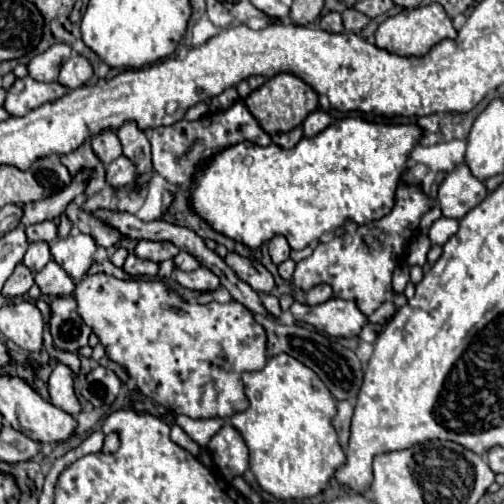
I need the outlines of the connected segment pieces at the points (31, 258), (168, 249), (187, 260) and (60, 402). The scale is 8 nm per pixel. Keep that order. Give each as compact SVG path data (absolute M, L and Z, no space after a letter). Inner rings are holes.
M32 242L24 254L24 266L28 266L32 270L32 274L36 274L38 270L42 270L48 262L50 262L50 250L46 242Z
M140 240L134 248L134 254L142 260L150 260L150 262L164 262L164 260L170 260L178 254L180 250L170 244L170 242L152 242L152 240Z
M180 252L180 254L174 258L174 268L180 268L180 270L184 270L184 272L190 272L190 270L194 270L194 268L198 268L198 266L200 266L198 260L196 260L194 256L186 254L186 252Z
M58 364L48 380L48 394L50 394L50 402L58 408L62 408L64 412L76 416L82 408L80 402L74 394L74 382L72 382L72 370L64 364Z

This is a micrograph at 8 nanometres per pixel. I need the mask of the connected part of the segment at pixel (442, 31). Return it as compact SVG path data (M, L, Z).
M428 4L386 18L376 30L376 46L398 56L424 56L442 38L454 38L454 36L456 30L452 26L450 16L444 12L444 8L440 4Z

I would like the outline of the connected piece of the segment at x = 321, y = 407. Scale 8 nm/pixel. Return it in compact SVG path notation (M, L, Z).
M286 354L270 358L260 372L242 374L242 380L250 406L248 410L230 416L230 424L240 432L250 450L250 470L254 472L260 488L280 500L302 500L324 492L334 472L346 460L332 426L332 418L336 416L336 400L332 398L328 388L310 368Z

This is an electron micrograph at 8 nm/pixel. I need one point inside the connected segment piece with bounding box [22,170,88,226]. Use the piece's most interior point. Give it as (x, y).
(52, 207)

